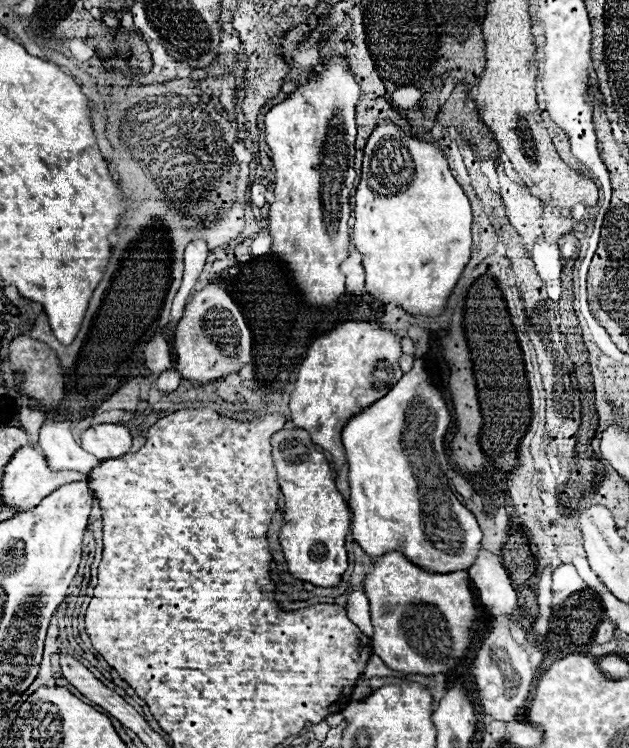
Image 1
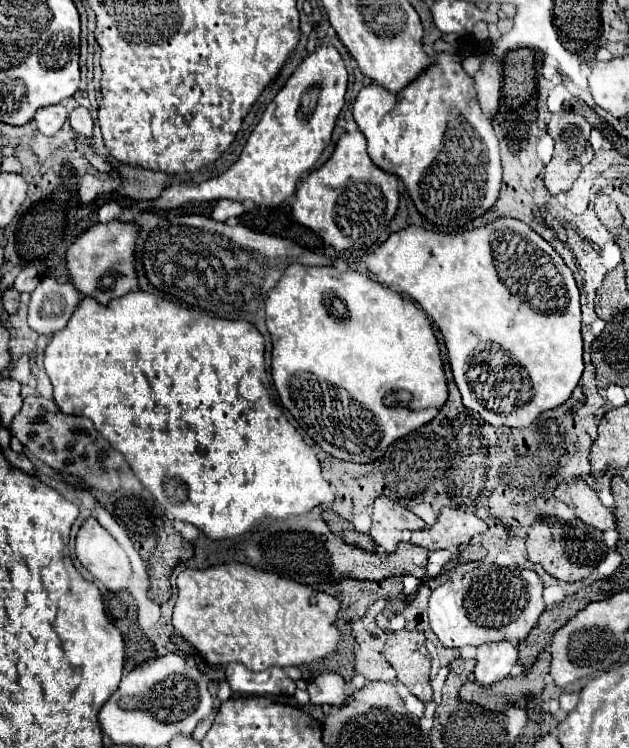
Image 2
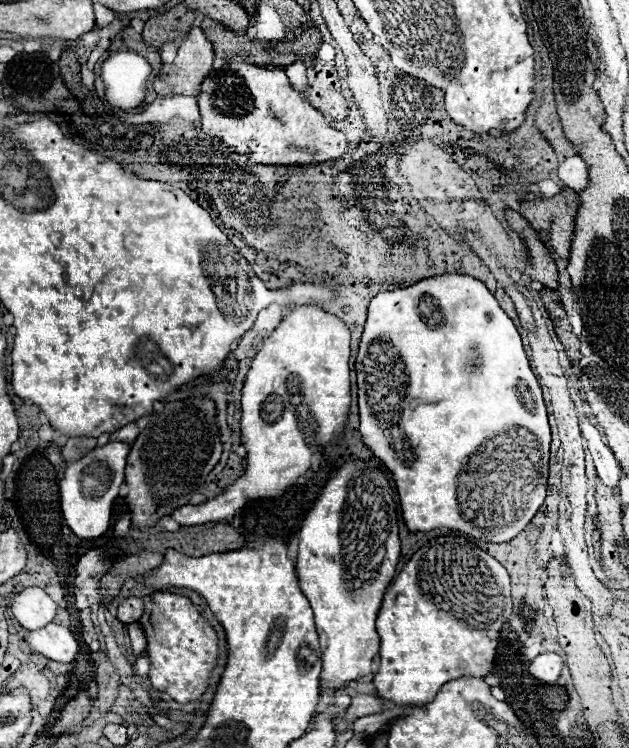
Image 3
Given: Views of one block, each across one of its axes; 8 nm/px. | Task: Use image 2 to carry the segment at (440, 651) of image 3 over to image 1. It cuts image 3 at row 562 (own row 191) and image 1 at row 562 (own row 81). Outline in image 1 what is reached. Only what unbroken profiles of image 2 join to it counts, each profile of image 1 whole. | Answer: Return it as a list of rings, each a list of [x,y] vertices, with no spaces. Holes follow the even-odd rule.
[[[416,360],[416,364],[412,366],[412,370],[408,374],[404,374],[400,378],[400,382],[386,394],[382,396],[380,400],[376,400],[374,404],[370,404],[368,408],[360,410],[358,416],[354,414],[348,424],[344,426],[342,430],[342,444],[344,444],[344,450],[346,450],[346,458],[348,458],[348,480],[350,480],[350,510],[352,510],[352,536],[354,540],[362,546],[362,550],[370,556],[370,558],[378,558],[382,554],[386,554],[388,550],[400,550],[404,552],[406,558],[410,558],[414,564],[418,564],[420,568],[426,568],[426,570],[432,570],[432,572],[456,572],[456,570],[468,570],[470,564],[474,564],[476,556],[478,556],[478,550],[480,550],[480,540],[482,540],[482,530],[478,528],[476,524],[476,518],[470,510],[466,510],[454,496],[454,492],[450,494],[450,486],[448,486],[448,478],[444,478],[446,470],[448,470],[448,456],[446,456],[446,450],[444,450],[444,434],[450,426],[450,412],[446,408],[446,402],[440,394],[440,390],[430,382],[426,370],[424,370],[424,364],[422,360]]]

